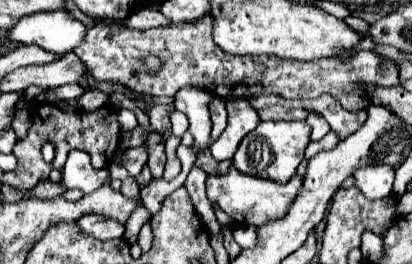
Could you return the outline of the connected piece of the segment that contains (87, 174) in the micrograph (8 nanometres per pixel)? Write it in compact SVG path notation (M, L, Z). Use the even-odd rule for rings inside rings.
M76 149L70 151L68 161L66 161L64 169L62 169L62 181L60 181L66 189L80 189L82 193L90 193L90 191L96 191L106 181L108 181L108 169L94 171L94 167L90 165L90 157L84 151L76 151Z

